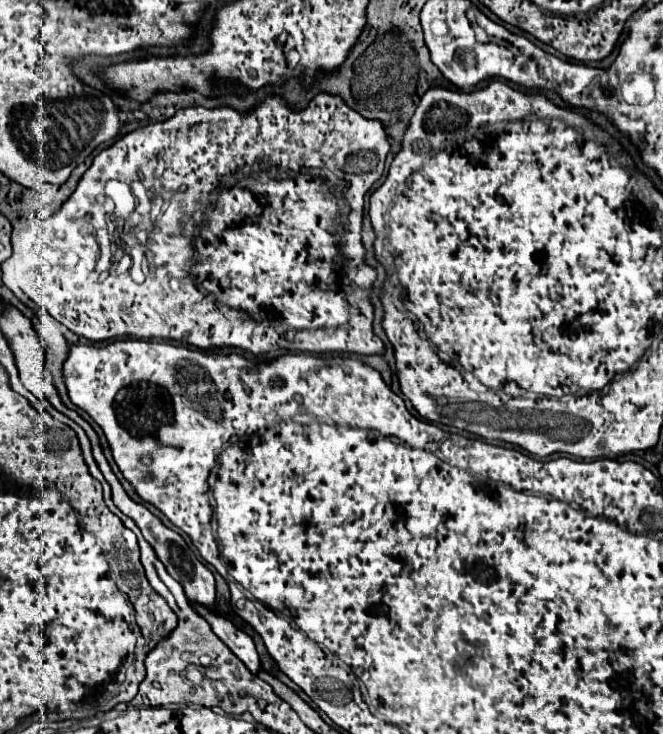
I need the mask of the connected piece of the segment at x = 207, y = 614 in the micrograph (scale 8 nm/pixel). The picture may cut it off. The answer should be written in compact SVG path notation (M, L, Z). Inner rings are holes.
M198 607L196 609L212 627L212 631L228 645L228 649L248 667L250 673L258 675L260 671L260 659L258 659L258 653L256 653L256 647L254 647L254 641L240 629L236 629L226 617L222 615L214 615L212 611L206 611L204 607Z

